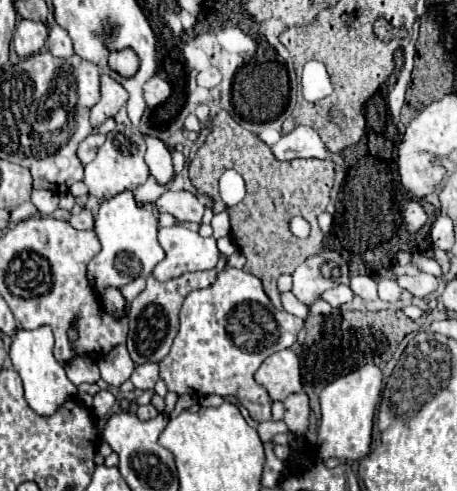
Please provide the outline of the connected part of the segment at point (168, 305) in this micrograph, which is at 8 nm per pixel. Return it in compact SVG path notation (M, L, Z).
M221 256L219 264L205 272L187 272L179 278L171 278L167 282L159 282L153 274L147 278L147 288L133 300L131 312L129 312L129 336L127 336L127 350L135 364L145 362L161 362L171 348L171 342L179 330L179 310L185 300L185 296L191 290L201 290L211 286L215 278L219 276L219 270L227 266L227 258Z

